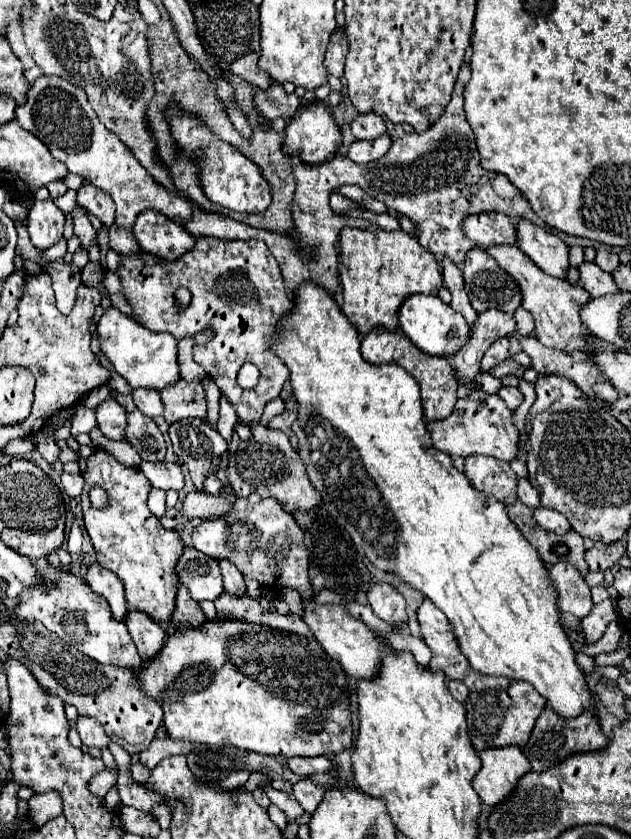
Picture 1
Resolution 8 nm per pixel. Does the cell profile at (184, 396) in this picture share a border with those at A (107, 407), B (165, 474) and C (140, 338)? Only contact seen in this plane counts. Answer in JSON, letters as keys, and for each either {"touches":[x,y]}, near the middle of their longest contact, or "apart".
{"A":"apart","B":"apart","C":{"touches":[168,384]}}

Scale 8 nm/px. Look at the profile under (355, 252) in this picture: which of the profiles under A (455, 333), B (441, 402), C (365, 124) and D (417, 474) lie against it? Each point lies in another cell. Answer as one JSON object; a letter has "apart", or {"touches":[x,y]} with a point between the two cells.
{"A":{"touches":[406,298]},"B":{"touches":[382,328]},"C":"apart","D":{"touches":[350,321]}}

